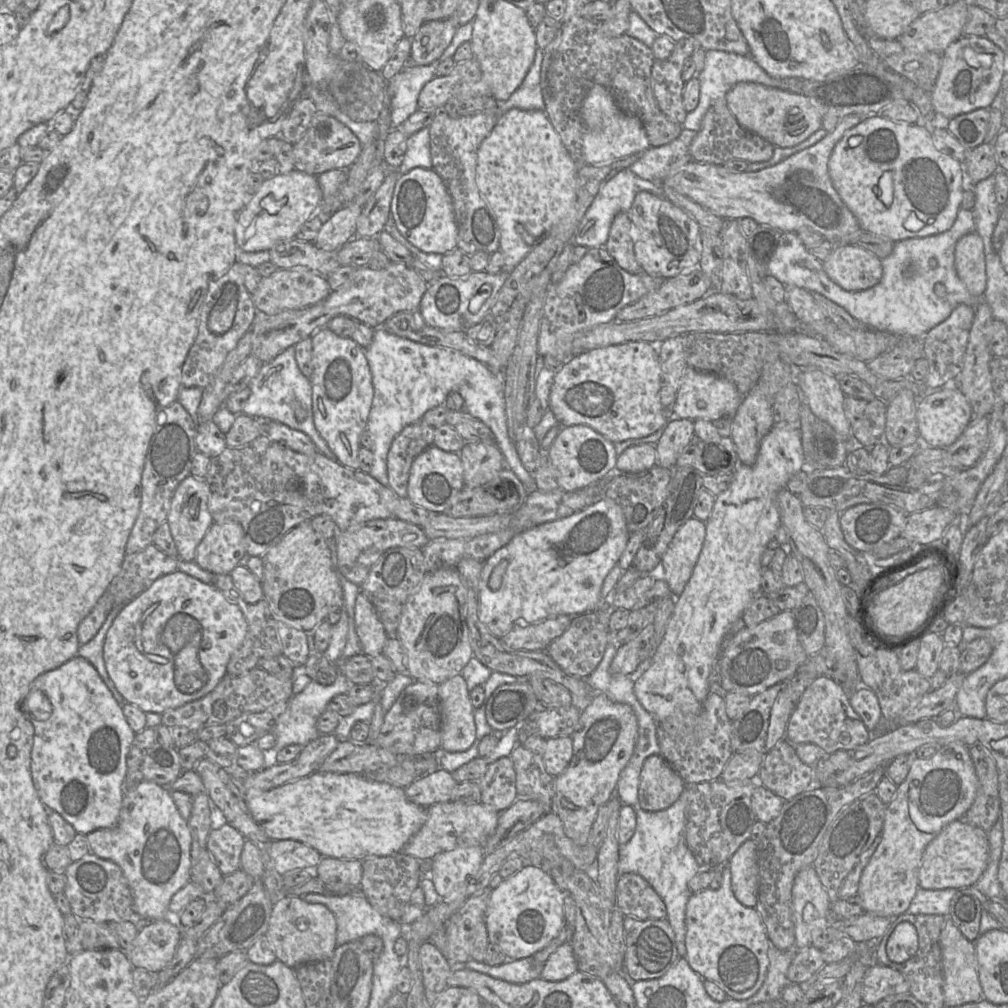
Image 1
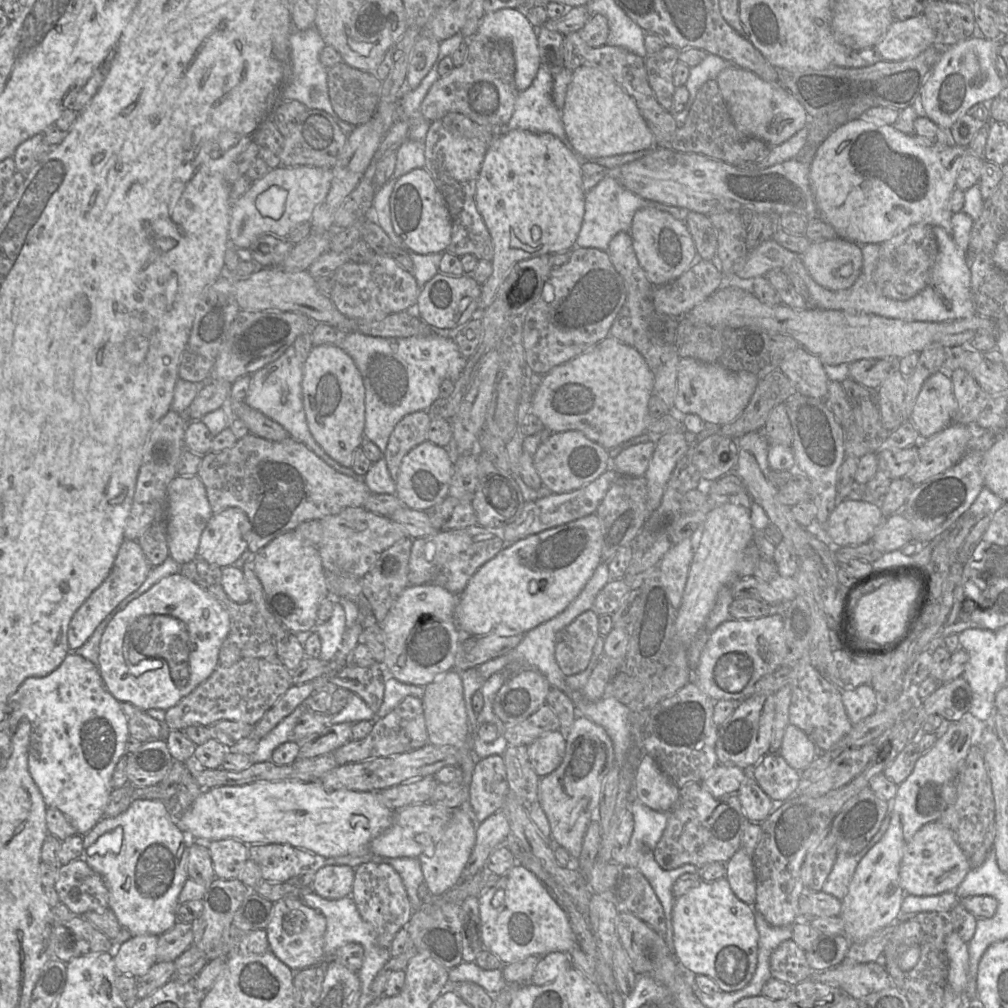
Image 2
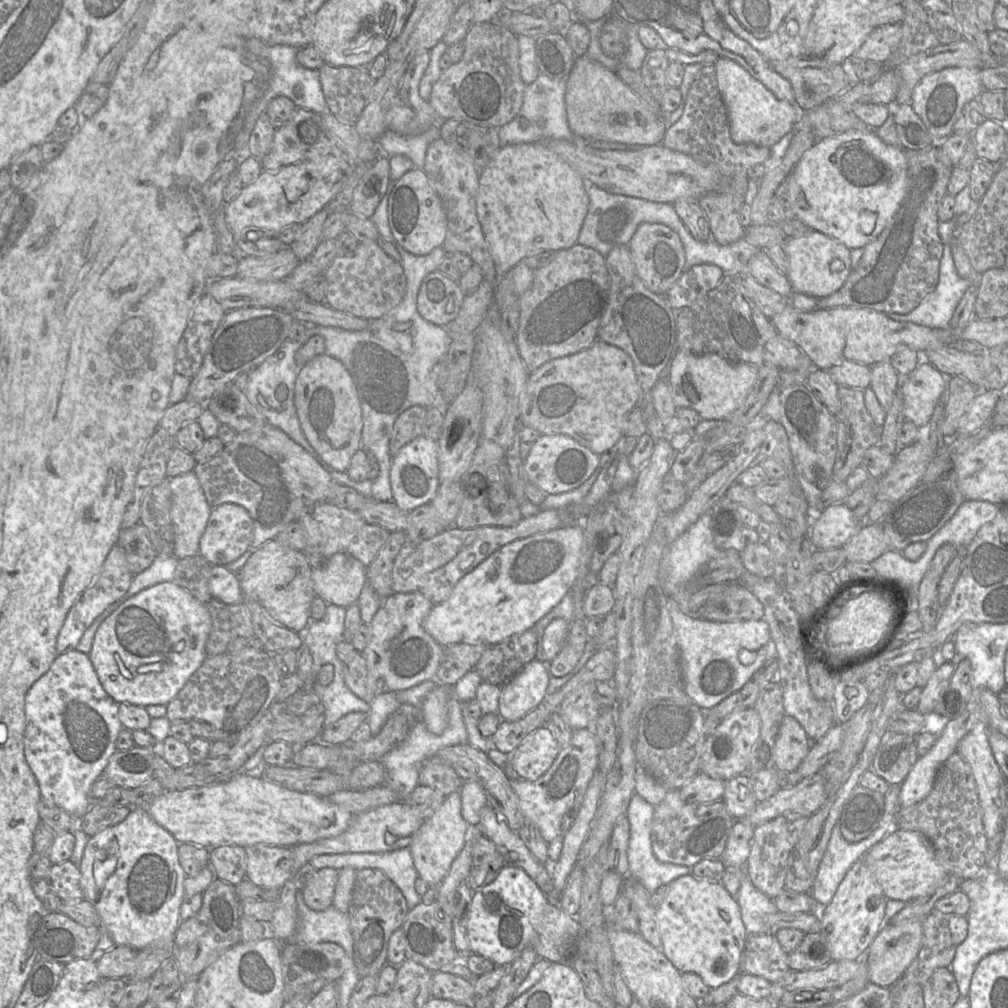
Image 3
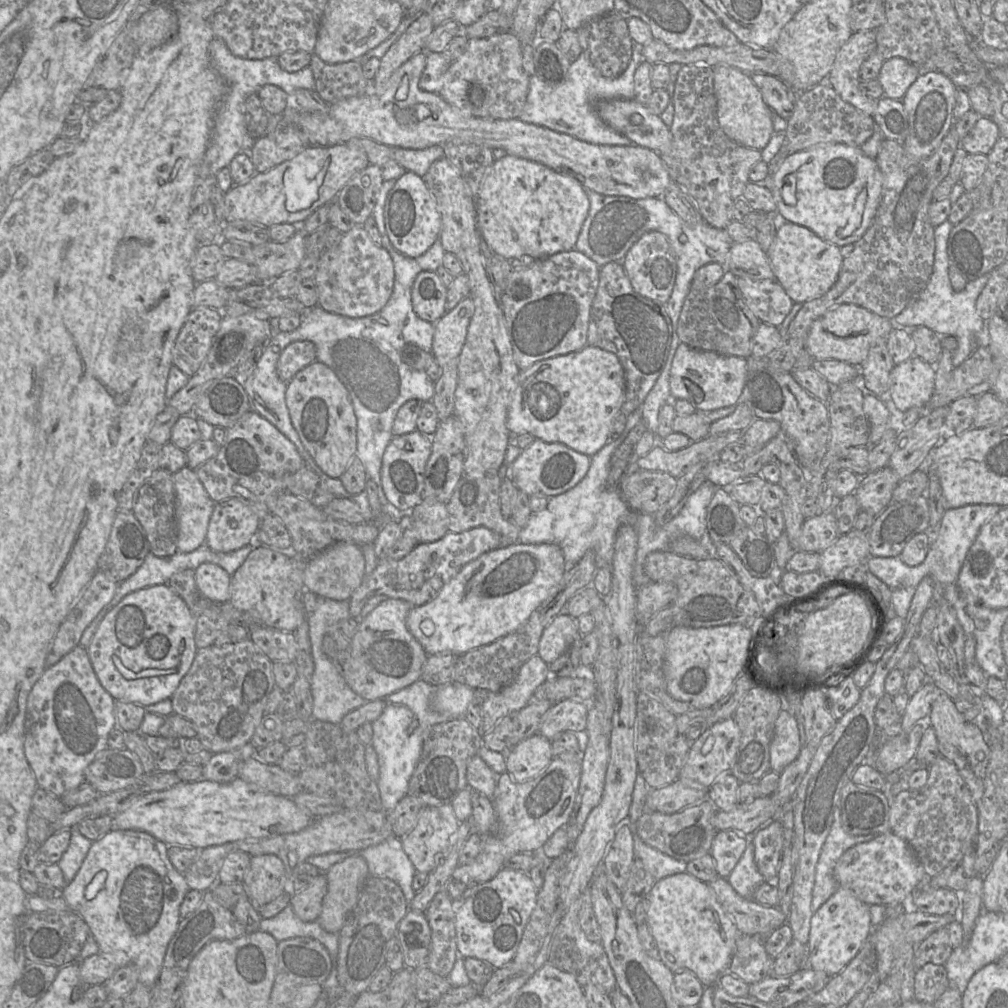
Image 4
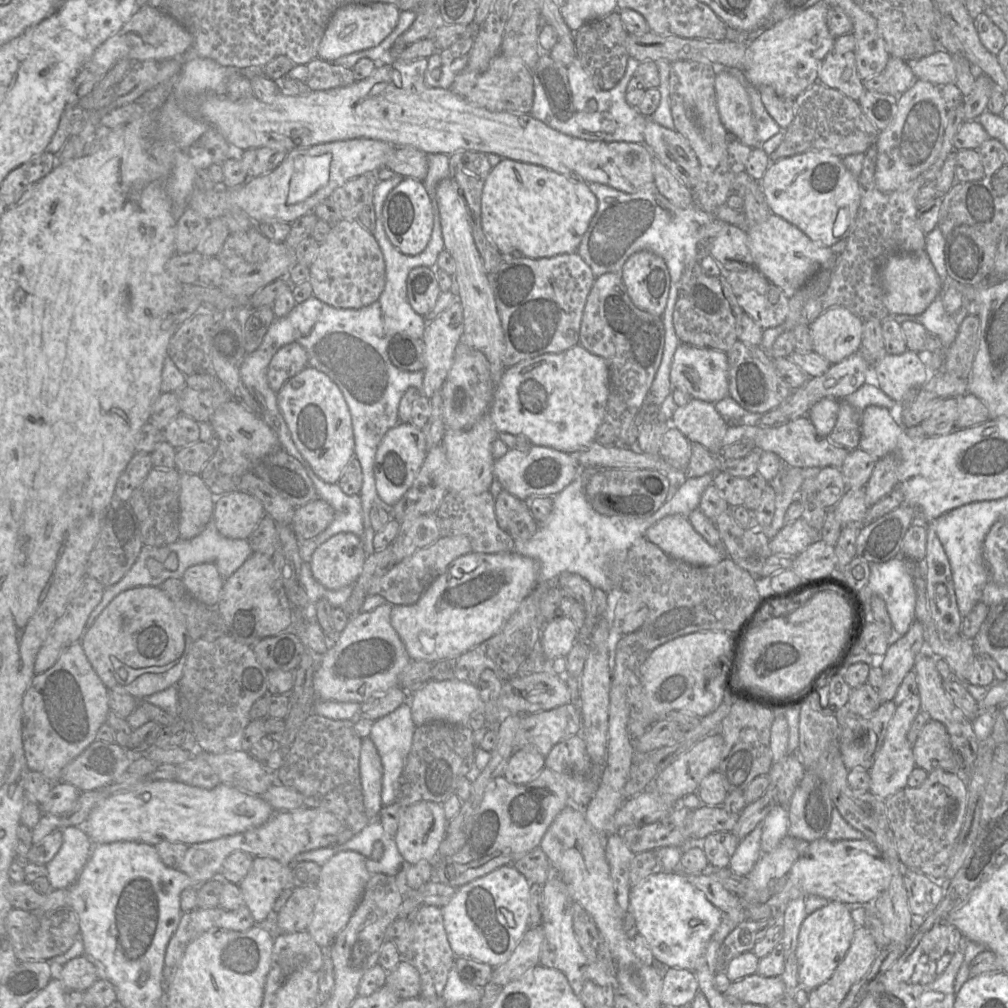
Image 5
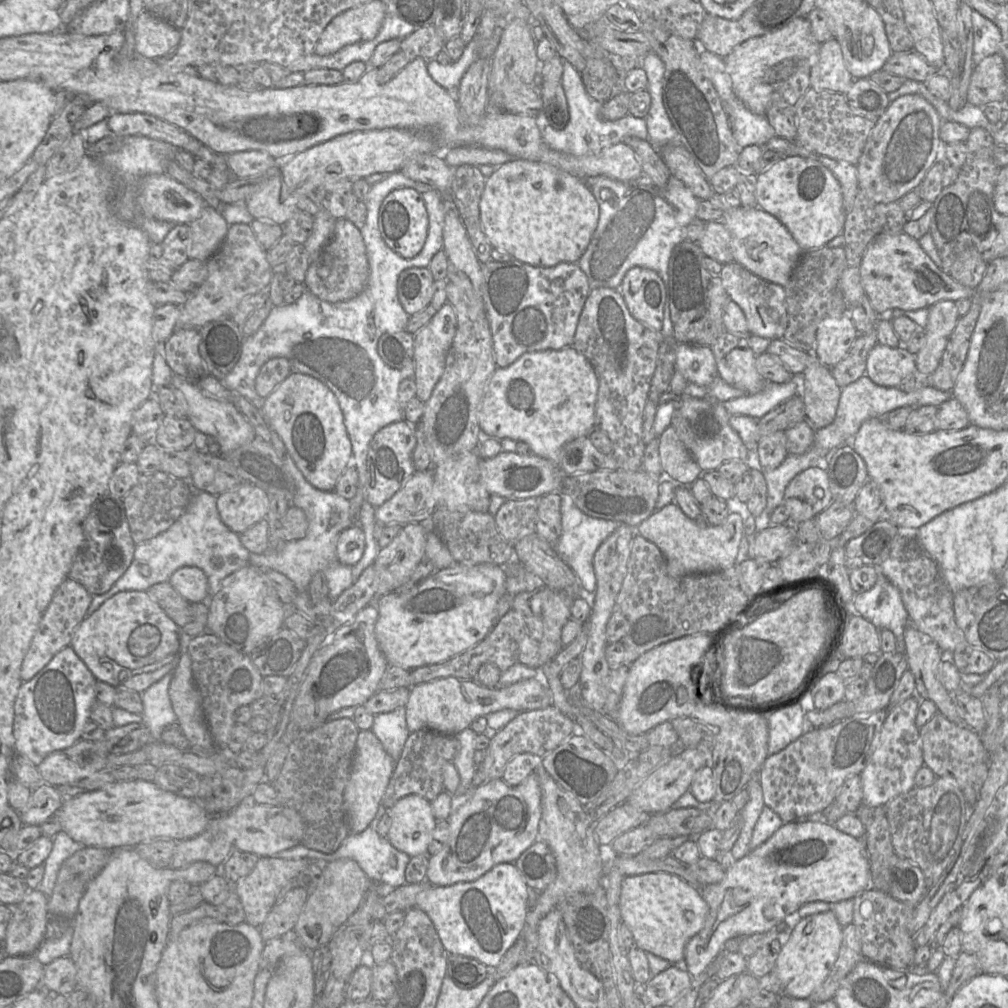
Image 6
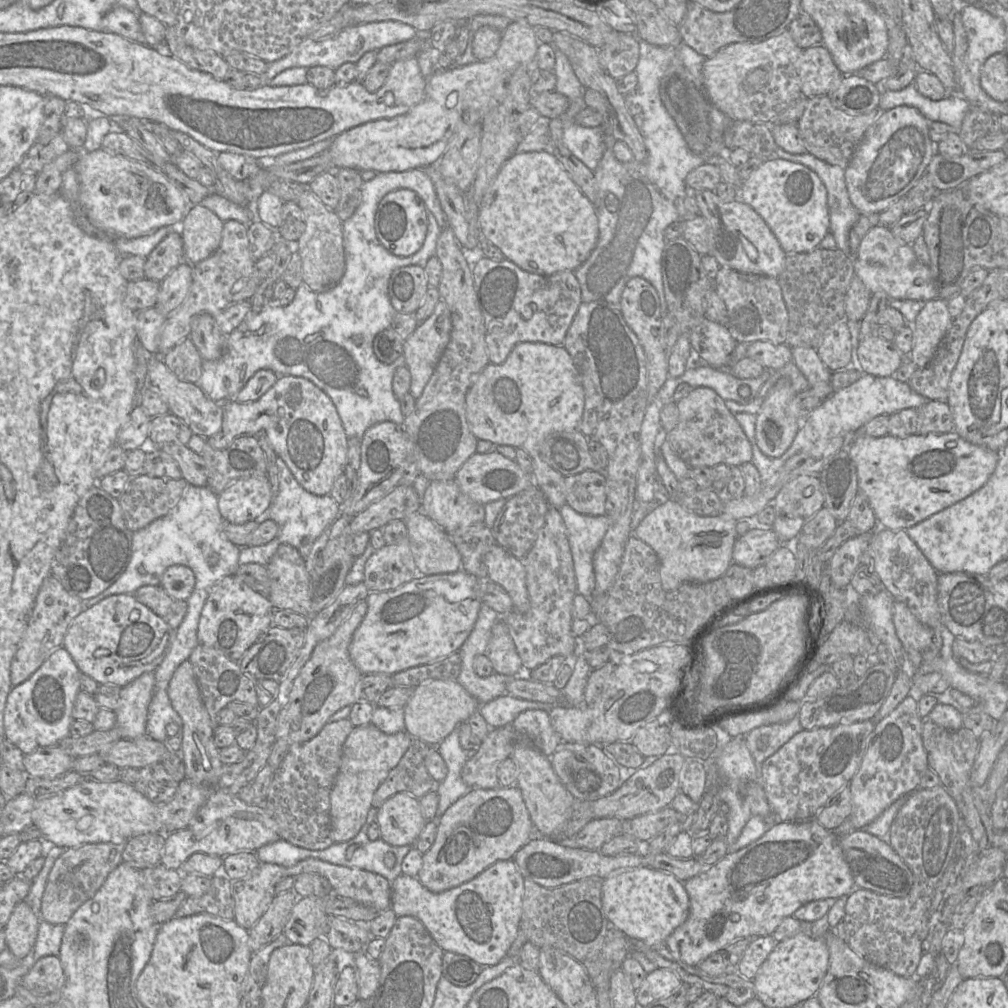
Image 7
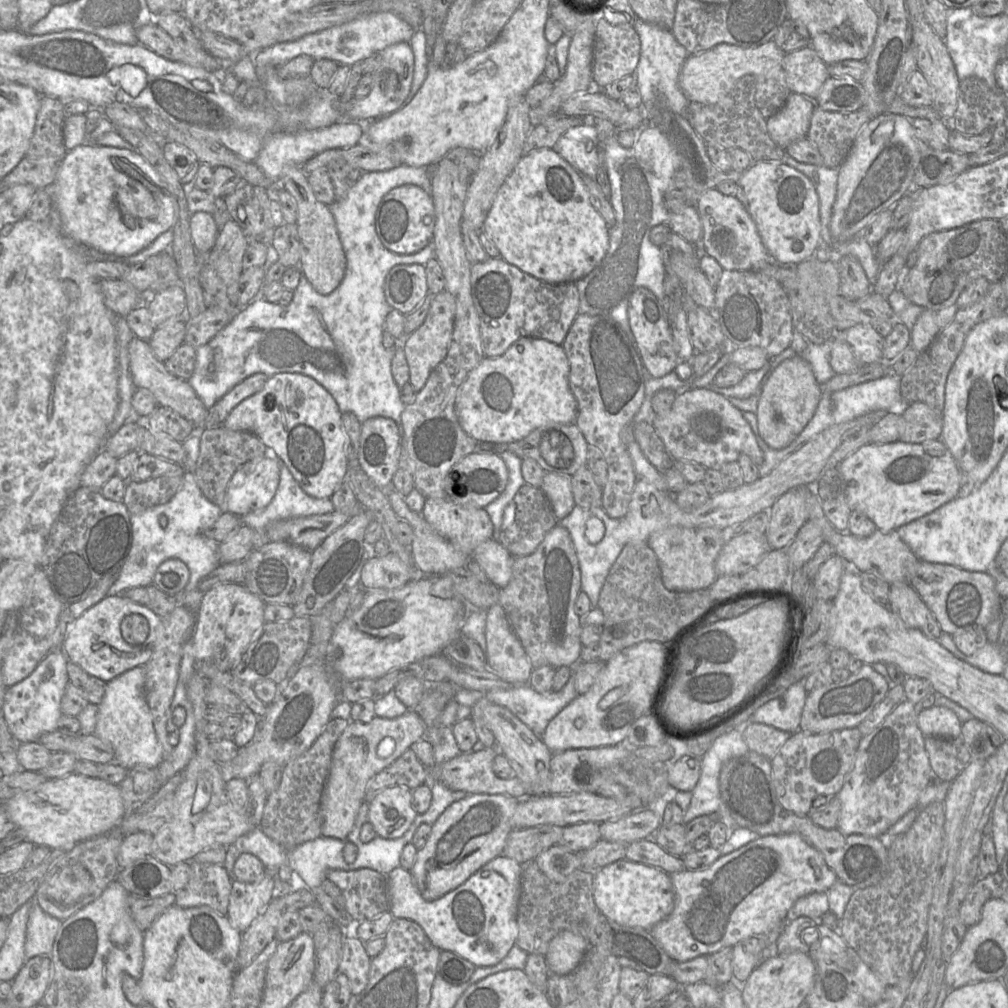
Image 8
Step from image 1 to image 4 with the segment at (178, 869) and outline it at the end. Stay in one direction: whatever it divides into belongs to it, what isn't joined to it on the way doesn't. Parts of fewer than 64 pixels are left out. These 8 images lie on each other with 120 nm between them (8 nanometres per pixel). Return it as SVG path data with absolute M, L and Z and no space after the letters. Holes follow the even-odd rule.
M111 829L102 837L94 841L73 880L59 892L70 909L78 913L87 923L91 935L95 938L100 953L103 953L107 959L114 963L118 968L128 964L135 965L139 969L139 983L149 987L154 987L162 970L165 954L168 944L174 936L180 921L180 905L189 891L189 886L185 877L172 865L167 854L168 845L156 839L152 835L139 830L119 830Z

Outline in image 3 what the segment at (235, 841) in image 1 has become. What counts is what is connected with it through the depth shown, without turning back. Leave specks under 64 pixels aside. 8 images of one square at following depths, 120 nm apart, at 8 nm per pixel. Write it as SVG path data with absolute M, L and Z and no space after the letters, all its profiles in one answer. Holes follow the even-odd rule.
M241 846L210 849L209 865L215 873L215 878L237 885L246 879L246 850Z

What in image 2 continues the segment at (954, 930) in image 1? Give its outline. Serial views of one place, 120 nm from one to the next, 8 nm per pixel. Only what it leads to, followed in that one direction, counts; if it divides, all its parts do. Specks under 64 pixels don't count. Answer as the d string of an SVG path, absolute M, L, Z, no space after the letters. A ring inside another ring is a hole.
M952 931L945 937L945 949L949 960L947 984L956 992L965 992L969 970L968 945Z

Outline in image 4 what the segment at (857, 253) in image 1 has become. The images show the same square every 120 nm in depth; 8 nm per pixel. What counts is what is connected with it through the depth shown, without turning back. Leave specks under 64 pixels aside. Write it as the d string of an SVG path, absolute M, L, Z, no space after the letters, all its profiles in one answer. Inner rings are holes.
M788 221L777 227L766 254L775 280L794 303L804 303L828 292L838 278L843 261L840 247L822 240L808 228Z

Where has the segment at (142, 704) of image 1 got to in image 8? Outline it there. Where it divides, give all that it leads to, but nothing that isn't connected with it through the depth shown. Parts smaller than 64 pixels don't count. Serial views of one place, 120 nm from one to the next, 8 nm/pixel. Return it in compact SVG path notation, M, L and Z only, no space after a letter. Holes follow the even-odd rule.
M107 595L69 627L62 649L68 660L106 683L150 659L161 617L147 606L118 595Z

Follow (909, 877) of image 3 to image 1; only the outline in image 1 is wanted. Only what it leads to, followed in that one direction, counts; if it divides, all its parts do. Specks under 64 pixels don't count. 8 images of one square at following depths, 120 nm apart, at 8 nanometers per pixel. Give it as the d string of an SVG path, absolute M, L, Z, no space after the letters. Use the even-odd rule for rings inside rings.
M952 821L926 846L918 869L919 887L928 890L971 887L986 869L988 857L988 834L966 822Z

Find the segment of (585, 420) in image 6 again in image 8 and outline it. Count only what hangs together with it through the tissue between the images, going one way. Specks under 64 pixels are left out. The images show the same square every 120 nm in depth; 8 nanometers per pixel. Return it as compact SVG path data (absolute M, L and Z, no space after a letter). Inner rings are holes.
M519 338L501 356L483 358L468 374L456 395L458 422L479 443L515 442L547 424L574 423L578 404L569 386L569 373L569 361L561 345L542 338ZM545 472L540 489L548 498L557 520L567 516L575 506L569 475Z

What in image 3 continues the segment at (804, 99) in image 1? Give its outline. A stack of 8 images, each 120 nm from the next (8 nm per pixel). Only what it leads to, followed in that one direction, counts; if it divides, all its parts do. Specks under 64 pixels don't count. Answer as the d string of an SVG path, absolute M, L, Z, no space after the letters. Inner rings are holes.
M719 57L714 66L717 87L727 110L733 142L770 148L792 130L800 114L794 101L778 99L765 85L730 58Z

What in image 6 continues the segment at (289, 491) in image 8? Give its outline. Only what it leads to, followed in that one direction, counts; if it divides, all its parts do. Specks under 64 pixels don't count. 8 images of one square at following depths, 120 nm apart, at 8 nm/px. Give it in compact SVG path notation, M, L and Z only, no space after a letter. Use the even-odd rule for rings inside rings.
M272 429L270 443L295 482L296 491L291 505L301 508L305 512L308 519L308 529L303 539L285 542L282 550L274 551L269 546L261 554L250 552L249 564L260 569L273 569L284 574L295 584L298 592L308 592L312 576L321 572L327 581L329 598L336 600L354 582L352 566L341 564L336 560L336 545L340 533L344 529L358 524L351 515L349 500L337 494L335 490L322 491L312 486L296 466L280 436ZM334 512L339 514L340 520L330 526L331 515Z

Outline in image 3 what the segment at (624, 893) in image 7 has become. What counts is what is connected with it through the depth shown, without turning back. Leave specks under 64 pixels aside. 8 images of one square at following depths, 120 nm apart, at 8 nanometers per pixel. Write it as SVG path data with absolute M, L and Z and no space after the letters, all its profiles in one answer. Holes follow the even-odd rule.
M693 874L678 877L669 884L666 896L656 908L656 918L662 952L681 973L697 974L711 989L716 989L742 974L740 961L748 933L736 898L728 893L721 882L697 878Z

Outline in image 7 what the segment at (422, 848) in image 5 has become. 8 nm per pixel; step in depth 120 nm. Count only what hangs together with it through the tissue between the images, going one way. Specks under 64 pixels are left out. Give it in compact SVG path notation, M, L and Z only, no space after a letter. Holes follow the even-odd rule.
M406 792L388 798L377 811L376 822L380 836L392 846L414 844L427 820L423 816L419 799Z

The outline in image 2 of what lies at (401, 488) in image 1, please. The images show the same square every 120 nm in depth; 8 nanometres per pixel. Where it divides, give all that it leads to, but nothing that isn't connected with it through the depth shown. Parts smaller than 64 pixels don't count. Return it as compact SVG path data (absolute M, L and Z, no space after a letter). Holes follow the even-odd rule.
M415 411L404 416L394 427L386 447L385 459L395 481L403 457L414 447L428 440L431 418L427 411Z

